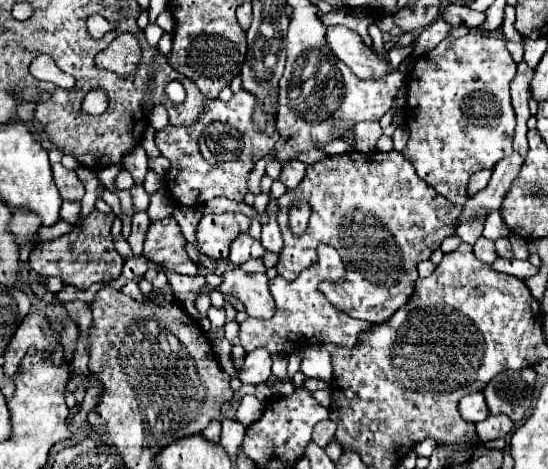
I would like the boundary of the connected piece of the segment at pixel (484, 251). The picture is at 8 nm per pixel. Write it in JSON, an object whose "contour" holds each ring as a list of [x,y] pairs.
{"contour":[[[480,237],[476,243],[474,243],[474,255],[484,261],[486,265],[490,265],[498,255],[494,251],[494,241],[486,239],[486,237]]]}

